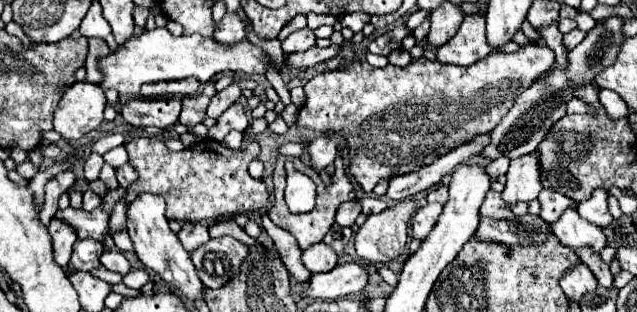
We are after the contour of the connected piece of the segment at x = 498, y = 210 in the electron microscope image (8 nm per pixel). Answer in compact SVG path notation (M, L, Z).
M490 190L486 194L484 204L480 206L480 214L482 216L492 216L496 219L513 220L514 216L522 216L528 212L528 204L520 202L516 206L508 206L506 202L502 202L502 196L494 190Z

